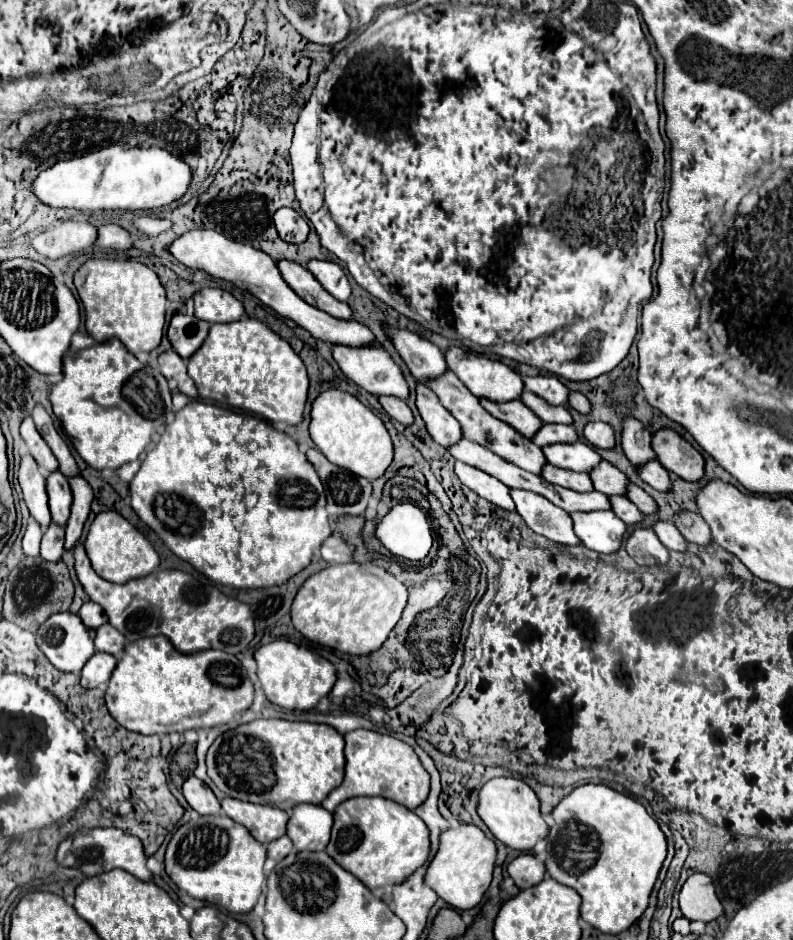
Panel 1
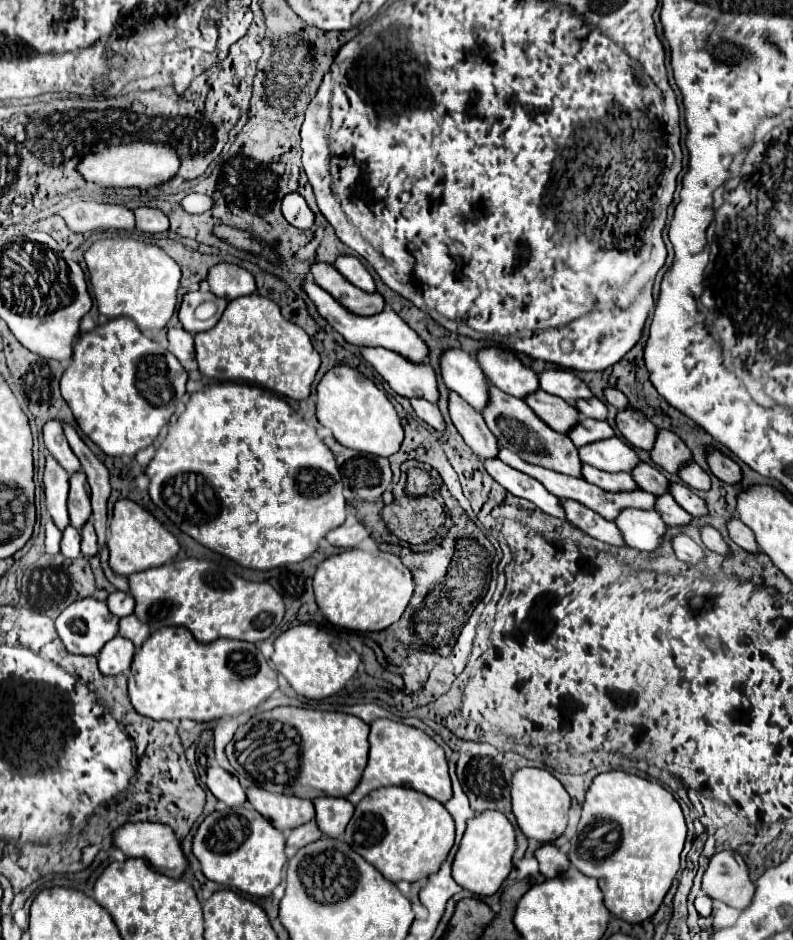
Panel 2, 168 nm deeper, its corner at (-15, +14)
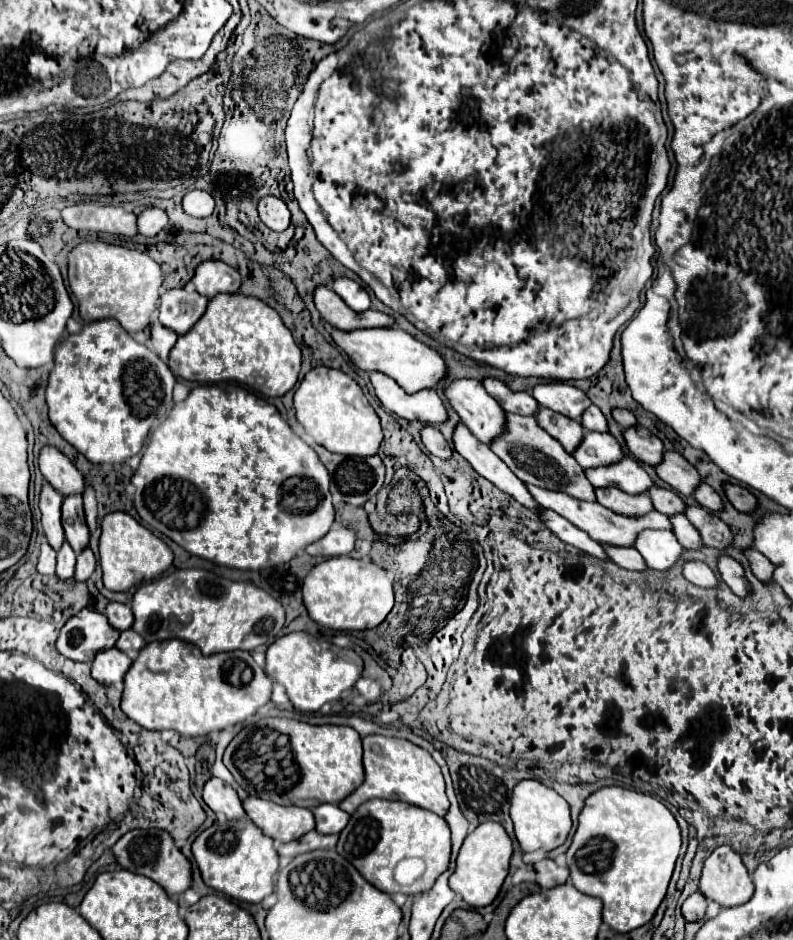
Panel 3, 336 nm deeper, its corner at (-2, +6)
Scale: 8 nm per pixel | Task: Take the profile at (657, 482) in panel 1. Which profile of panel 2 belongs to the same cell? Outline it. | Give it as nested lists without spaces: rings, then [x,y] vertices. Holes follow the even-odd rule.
[[[691,462],[691,464],[685,466],[685,468],[681,468],[679,478],[681,478],[689,488],[695,488],[695,490],[711,490],[711,476],[709,476],[701,466],[697,466],[695,462]]]

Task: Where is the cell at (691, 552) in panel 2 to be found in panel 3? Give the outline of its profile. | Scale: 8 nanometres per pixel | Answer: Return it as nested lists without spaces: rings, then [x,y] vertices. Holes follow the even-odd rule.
[[[688,560],[688,562],[684,562],[682,574],[684,574],[686,580],[690,580],[696,586],[702,586],[702,588],[714,588],[716,586],[714,572],[704,562],[700,562],[700,560]]]

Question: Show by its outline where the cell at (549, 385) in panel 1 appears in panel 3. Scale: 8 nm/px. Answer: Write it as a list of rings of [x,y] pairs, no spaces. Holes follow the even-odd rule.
[[[542,382],[534,386],[532,396],[544,408],[564,414],[572,420],[580,420],[582,412],[592,404],[590,398],[568,382]]]

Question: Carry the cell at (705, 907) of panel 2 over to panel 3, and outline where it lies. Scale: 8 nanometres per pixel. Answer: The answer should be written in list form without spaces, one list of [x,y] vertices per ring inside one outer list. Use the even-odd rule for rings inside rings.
[[[694,892],[692,896],[686,898],[686,902],[682,904],[682,914],[688,922],[698,922],[704,918],[704,910],[706,910],[706,898],[700,892]]]

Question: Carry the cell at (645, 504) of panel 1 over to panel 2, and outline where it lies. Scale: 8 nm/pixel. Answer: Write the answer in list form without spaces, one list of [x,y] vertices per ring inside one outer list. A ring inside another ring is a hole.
[[[671,484],[669,494],[679,502],[679,506],[683,506],[695,518],[701,518],[701,516],[709,514],[709,508],[707,508],[705,500],[701,500],[689,486],[685,486],[685,484]]]

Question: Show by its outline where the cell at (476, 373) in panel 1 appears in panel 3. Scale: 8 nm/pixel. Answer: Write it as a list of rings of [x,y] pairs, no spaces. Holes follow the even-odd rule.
[[[484,378],[482,380],[486,392],[506,410],[514,414],[524,414],[524,416],[534,416],[538,410],[538,402],[528,394],[528,392],[514,392],[510,390],[502,380],[498,378]]]

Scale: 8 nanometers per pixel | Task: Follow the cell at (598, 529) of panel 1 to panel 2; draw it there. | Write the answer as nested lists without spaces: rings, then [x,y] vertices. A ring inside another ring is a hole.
[[[627,508],[617,516],[615,524],[631,548],[645,552],[655,552],[667,534],[667,524],[655,510],[647,512]]]

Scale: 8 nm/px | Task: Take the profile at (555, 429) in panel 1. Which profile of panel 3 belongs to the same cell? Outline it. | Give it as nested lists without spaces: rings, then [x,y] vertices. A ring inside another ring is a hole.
[[[586,432],[580,446],[572,452],[576,462],[584,468],[612,464],[614,460],[622,458],[620,444],[608,432]]]

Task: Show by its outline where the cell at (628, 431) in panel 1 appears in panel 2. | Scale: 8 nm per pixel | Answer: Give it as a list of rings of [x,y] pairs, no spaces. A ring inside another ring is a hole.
[[[659,430],[657,434],[657,442],[651,450],[651,460],[661,466],[663,470],[667,470],[669,474],[679,474],[679,470],[693,460],[691,450],[685,446],[685,442],[669,432],[669,430]]]

